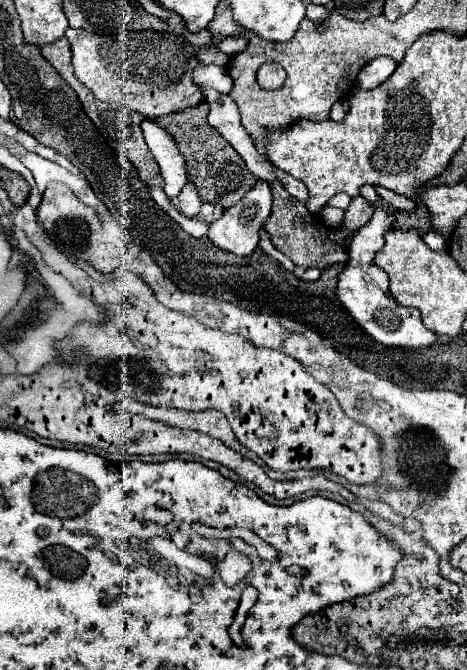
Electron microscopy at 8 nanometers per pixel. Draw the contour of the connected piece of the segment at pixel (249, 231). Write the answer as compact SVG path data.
M259 180L249 194L243 196L235 206L223 212L223 216L209 226L209 240L217 244L217 248L223 248L223 252L231 252L235 256L249 256L259 242L259 228L271 214L271 190L269 184Z

